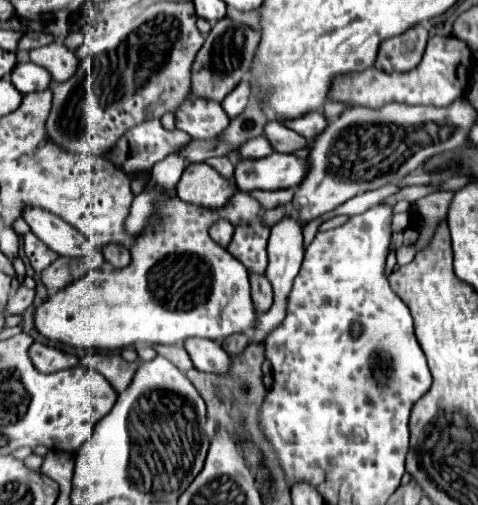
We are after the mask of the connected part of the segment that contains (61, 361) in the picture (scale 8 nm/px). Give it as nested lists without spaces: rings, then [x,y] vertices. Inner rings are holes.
[[[33,343],[29,347],[29,357],[41,373],[55,373],[61,369],[69,369],[69,367],[79,365],[79,359],[75,355],[63,353],[55,347],[47,347],[43,343]]]

